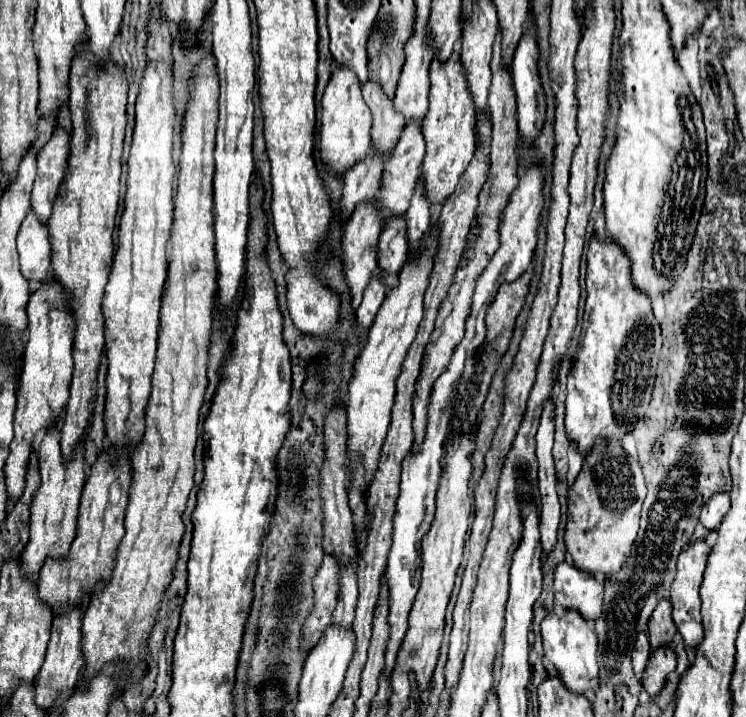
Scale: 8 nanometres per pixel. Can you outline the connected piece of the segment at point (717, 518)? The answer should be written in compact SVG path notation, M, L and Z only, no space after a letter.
M718 492L701 509L699 521L710 531L717 530L722 522L722 518L726 516L728 508L730 508L728 494L726 492Z

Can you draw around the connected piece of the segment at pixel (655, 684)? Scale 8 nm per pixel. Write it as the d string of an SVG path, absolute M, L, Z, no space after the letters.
M660 646L658 650L654 650L652 656L650 656L650 662L644 670L644 676L642 676L644 690L650 696L656 696L662 690L666 676L674 668L676 668L676 652L674 652L672 646Z

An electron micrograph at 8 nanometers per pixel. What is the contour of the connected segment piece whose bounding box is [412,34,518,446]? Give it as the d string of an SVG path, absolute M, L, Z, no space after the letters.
M500 34L496 36L494 42L494 56L490 62L492 68L492 86L490 86L490 94L488 94L488 110L490 110L490 120L492 120L492 142L490 142L490 170L488 170L488 178L480 190L478 196L478 210L476 210L476 230L470 232L470 236L474 236L474 240L470 240L468 236L468 248L462 252L460 264L454 272L452 284L448 288L446 300L440 302L438 308L438 316L436 316L436 328L430 336L430 342L426 344L426 354L422 360L422 368L420 368L420 376L416 380L416 392L414 392L414 444L418 446L424 430L426 430L426 408L428 408L428 400L430 400L430 392L432 392L432 384L434 380L446 370L446 364L454 352L454 346L462 340L464 336L464 320L470 312L470 304L472 304L472 294L474 294L474 284L476 278L480 276L480 272L486 268L488 260L492 258L492 254L496 252L496 248L500 246L498 242L498 222L500 222L500 214L502 210L508 206L510 194L514 192L514 188L518 186L518 128L516 128L516 98L514 98L514 90L510 86L510 72L502 66L502 52L500 52Z

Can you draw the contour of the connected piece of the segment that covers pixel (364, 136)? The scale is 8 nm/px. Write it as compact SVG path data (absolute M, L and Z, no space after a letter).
M338 68L332 72L332 78L326 86L322 98L322 120L320 120L320 160L326 164L332 176L344 176L348 168L354 168L360 160L366 158L372 138L372 114L366 106L360 90L360 82L350 68Z

